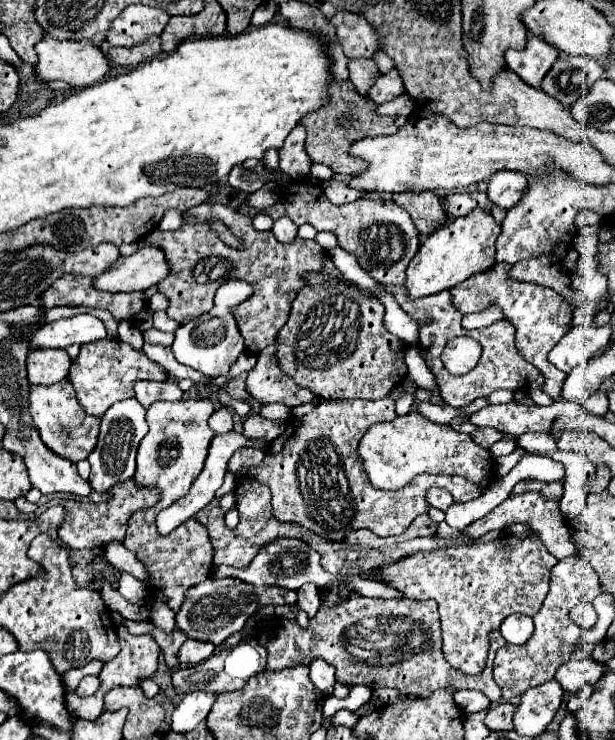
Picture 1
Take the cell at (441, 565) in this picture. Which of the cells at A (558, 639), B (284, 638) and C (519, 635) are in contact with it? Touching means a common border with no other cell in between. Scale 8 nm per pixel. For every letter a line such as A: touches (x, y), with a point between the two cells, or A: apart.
A: touches (548, 589)
B: touches (442, 641)
C: touches (513, 614)

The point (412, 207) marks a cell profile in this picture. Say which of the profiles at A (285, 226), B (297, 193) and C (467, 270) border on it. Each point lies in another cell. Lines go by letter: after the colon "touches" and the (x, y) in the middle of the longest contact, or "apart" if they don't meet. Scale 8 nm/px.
A: apart
B: touches (411, 219)
C: touches (436, 230)

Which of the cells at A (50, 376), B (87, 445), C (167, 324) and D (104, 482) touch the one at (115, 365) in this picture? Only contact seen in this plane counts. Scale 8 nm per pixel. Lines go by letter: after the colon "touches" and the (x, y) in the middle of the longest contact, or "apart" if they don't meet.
A: touches (69, 369)
B: touches (79, 402)
C: apart
D: touches (114, 403)

